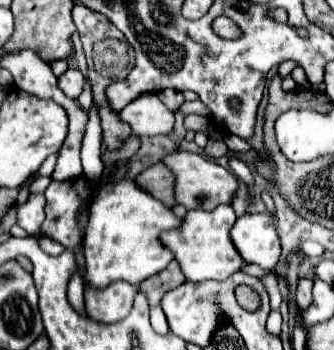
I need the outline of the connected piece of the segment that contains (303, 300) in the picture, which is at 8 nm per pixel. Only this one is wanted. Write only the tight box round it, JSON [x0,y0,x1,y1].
[296,277,312,309]

